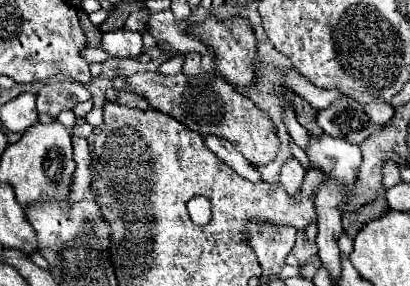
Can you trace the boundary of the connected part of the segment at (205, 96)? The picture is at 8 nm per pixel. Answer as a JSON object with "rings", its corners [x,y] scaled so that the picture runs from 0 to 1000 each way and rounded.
{"rings":[[[344,252],[324,266],[285,266],[276,273],[276,301],[285,315],[349,336],[368,378],[398,399],[417,399],[485,469],[520,469],[559,490],[622,580],[656,573],[676,545],[685,497],[676,483],[666,420],[641,385],[632,385],[602,336],[583,329],[563,294],[539,280],[539,266],[495,259],[461,273],[451,259],[402,266],[388,252]]]}

